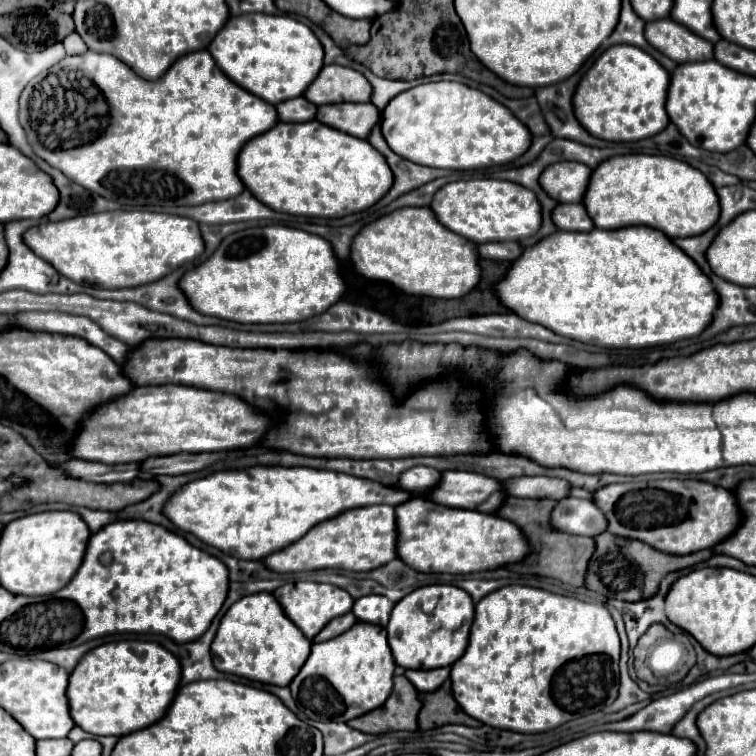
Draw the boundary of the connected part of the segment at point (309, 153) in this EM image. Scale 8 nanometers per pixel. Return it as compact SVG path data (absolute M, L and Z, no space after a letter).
M318 121L278 123L238 153L238 177L274 211L306 217L344 217L374 205L392 185L386 159L368 143Z

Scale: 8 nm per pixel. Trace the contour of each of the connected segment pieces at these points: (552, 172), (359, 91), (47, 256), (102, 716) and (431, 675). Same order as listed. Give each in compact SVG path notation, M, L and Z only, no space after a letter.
M560 161L548 165L538 179L542 189L559 203L580 203L588 187L592 169L576 161Z
M324 65L308 89L304 97L314 105L326 103L368 103L372 87L366 77L350 67L342 65Z
M106 211L48 221L30 227L24 233L24 243L70 281L104 289L138 287L158 281L204 251L204 241L194 219L152 211Z
M116 641L116 643L104 643L100 647L90 649L76 665L76 669L70 673L68 683L68 703L70 703L70 717L78 727L92 735L128 735L132 731L144 729L158 719L164 717L166 709L170 707L176 689L180 683L180 663L178 659L166 651L162 645L152 641Z
M450 667L432 669L432 671L414 671L414 669L408 669L406 671L406 677L410 679L410 683L418 691L424 691L424 693L436 691L448 679L448 675L450 675Z

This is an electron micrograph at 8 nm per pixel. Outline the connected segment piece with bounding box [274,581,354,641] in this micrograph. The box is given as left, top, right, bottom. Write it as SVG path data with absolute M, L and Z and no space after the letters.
M310 581L286 583L286 585L282 585L282 587L278 587L274 591L274 597L282 605L284 613L298 625L298 629L310 641L314 639L314 635L318 635L322 631L322 627L328 621L332 621L334 617L340 617L340 615L348 613L352 609L352 605L354 605L354 599L344 589L340 589L336 585L328 585L328 583L310 583Z

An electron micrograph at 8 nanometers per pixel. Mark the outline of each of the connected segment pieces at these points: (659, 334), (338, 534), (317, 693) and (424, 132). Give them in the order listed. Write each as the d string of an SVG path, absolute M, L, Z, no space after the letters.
M626 227L626 229L592 229L590 233L576 233L576 231L556 231L550 237L544 237L542 241L534 243L532 247L526 247L522 251L522 255L518 259L512 261L512 265L508 267L506 275L502 281L498 281L494 285L494 291L500 299L502 305L506 305L510 311L514 311L518 317L530 321L530 323L538 323L562 337L574 339L574 341L582 341L582 343L590 343L590 345L598 345L598 347L608 347L608 349L644 349L644 347L656 347L656 345L668 345L680 339L688 339L694 337L698 333L702 333L706 329L706 325L710 325L712 317L714 317L714 309L718 307L718 295L714 293L714 287L710 285L710 279L704 277L704 273L698 269L698 265L694 265L694 261L680 249L674 247L674 243L658 233L656 229L646 229L646 227Z
M370 505L350 509L334 519L318 523L300 541L270 555L264 563L278 573L316 571L316 569L346 569L372 571L396 559L396 515L390 505Z
M356 623L346 633L324 643L312 643L312 653L300 673L292 679L290 691L298 709L312 721L350 721L384 705L392 691L394 657L388 647L386 629L370 623Z
M454 81L424 83L414 89L408 89L406 93L398 93L398 97L394 97L394 101L390 101L390 105L386 105L386 109L382 111L380 129L390 149L394 149L394 153L398 153L400 157L406 157L408 161L418 161L418 165L458 171L486 169L490 165L510 163L522 153L526 153L532 141L532 135L526 129L526 125L522 125L510 113L510 109L506 109L492 97L484 95L482 91Z

